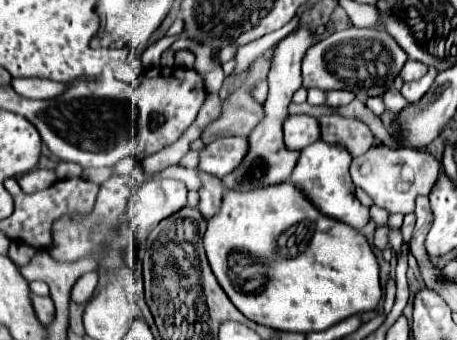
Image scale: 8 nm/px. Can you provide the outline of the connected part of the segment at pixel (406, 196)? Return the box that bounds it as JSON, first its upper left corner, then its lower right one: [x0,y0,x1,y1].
[350,145,438,213]

